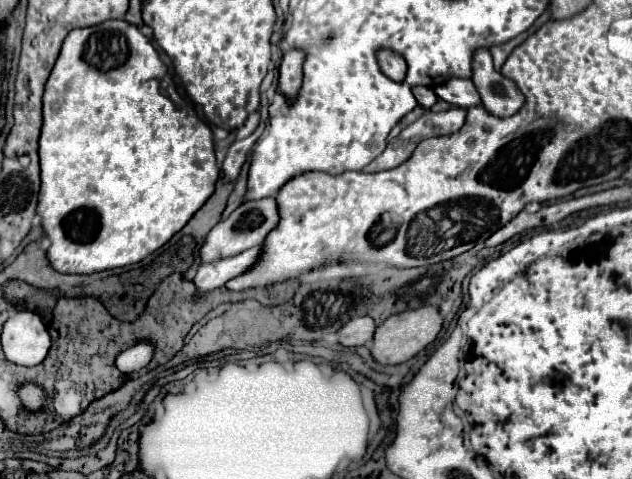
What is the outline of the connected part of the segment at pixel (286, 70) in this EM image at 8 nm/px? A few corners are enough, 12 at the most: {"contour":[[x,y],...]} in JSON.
{"contour":[[291,49],[281,63],[281,91],[293,99],[301,87],[303,53]]}

